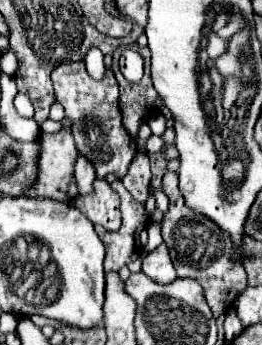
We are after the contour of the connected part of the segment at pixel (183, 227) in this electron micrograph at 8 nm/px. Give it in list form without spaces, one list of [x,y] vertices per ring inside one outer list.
[[[174,172],[164,174],[162,190],[170,198],[170,208],[162,220],[162,236],[164,242],[168,244],[178,278],[198,280],[204,288],[214,318],[218,318],[228,312],[230,304],[246,288],[246,270],[240,264],[232,264],[228,260],[228,252],[232,248],[228,236],[224,236],[224,232],[220,232],[220,228],[216,228],[216,224],[212,224],[212,220],[208,220],[206,216],[200,216],[190,208],[186,208],[184,198],[178,190],[178,176]]]

